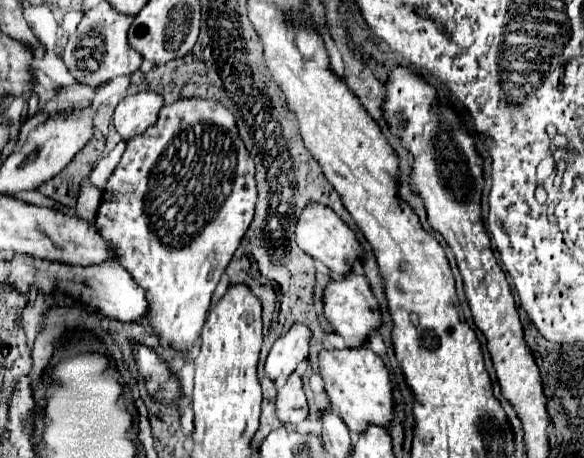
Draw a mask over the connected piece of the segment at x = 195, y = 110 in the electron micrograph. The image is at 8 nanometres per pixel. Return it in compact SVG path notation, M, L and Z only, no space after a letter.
M189 98L189 100L179 100L173 102L169 106L161 108L159 120L155 126L151 126L151 130L145 130L145 134L141 134L139 138L131 138L131 142L127 142L127 150L121 158L121 162L117 164L117 168L113 170L111 178L107 180L107 186L103 190L101 196L101 204L97 210L97 218L95 218L95 226L99 228L99 234L105 242L109 242L111 246L111 254L113 258L133 276L135 282L139 282L139 286L145 290L145 298L147 298L147 312L143 316L143 322L151 328L151 332L167 342L169 346L173 346L179 352L191 352L195 346L195 340L201 334L209 304L211 304L211 296L219 284L219 278L223 274L223 270L227 268L233 252L237 250L245 230L249 228L253 214L255 214L255 200L257 200L257 188L255 188L255 164L251 164L251 158L247 154L247 148L243 146L243 140L237 134L235 128L235 118L233 114L223 108L217 100L201 100L201 98Z

